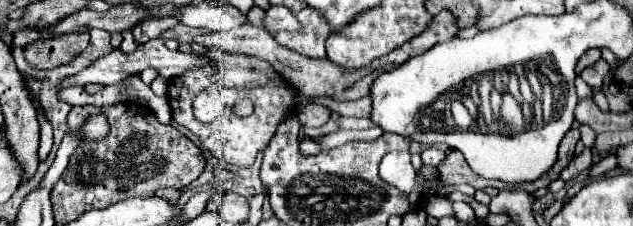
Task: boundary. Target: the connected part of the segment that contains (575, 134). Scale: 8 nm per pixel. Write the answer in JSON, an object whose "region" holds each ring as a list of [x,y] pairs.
{"region":[[[573,127],[573,129],[563,137],[563,141],[561,141],[561,145],[559,145],[559,157],[557,157],[555,165],[549,169],[549,173],[543,175],[543,177],[539,177],[537,181],[523,183],[523,185],[515,185],[515,187],[525,189],[525,191],[529,191],[529,193],[533,193],[533,191],[537,191],[537,189],[541,189],[541,187],[547,187],[551,181],[555,181],[555,179],[559,177],[559,173],[561,173],[561,171],[567,167],[567,163],[573,159],[573,149],[575,149],[575,143],[577,143],[579,139],[581,139],[581,137],[579,137],[579,129]]]}

